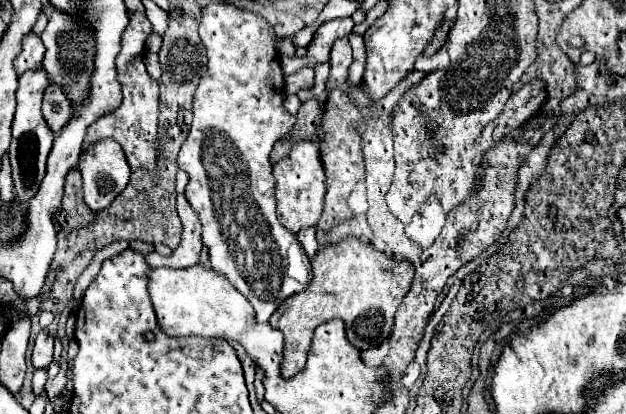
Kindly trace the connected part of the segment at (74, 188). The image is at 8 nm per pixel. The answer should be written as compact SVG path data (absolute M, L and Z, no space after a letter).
M72 169L64 183L64 199L62 199L62 211L60 211L58 221L64 229L80 229L84 225L90 225L94 217L96 213L90 211L82 199L80 171Z

